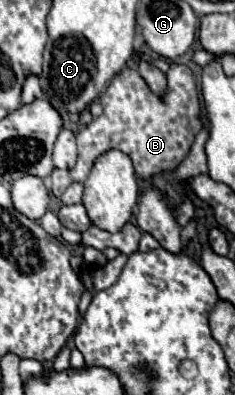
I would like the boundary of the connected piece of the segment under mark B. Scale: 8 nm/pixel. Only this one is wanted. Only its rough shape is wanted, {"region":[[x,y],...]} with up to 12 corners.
{"region":[[170,65],[166,99],[134,69],[100,97],[76,135],[68,185],[106,149],[136,175],[176,169],[200,123],[196,81]]}

